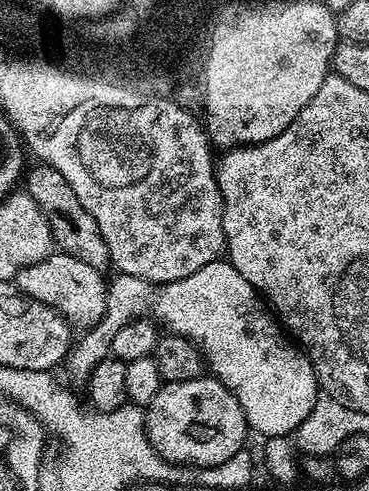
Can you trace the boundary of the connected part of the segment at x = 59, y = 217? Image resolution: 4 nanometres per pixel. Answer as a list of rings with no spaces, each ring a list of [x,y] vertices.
[[[48,163],[34,164],[34,169],[28,170],[23,181],[24,192],[28,193],[31,199],[43,211],[43,215],[49,220],[49,226],[53,232],[53,240],[56,248],[63,253],[70,253],[75,259],[83,259],[87,267],[95,267],[102,271],[110,268],[109,251],[107,243],[103,243],[103,235],[99,231],[99,223],[91,219],[87,207],[75,199],[75,191],[71,191],[71,183],[59,175],[54,165]]]

